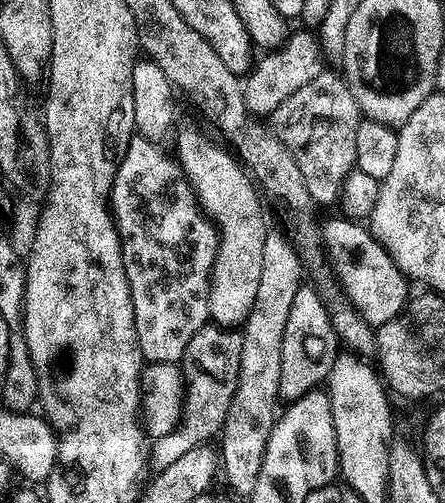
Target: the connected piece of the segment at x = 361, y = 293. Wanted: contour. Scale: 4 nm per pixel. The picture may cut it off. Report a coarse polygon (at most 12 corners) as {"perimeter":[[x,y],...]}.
{"perimeter":[[354,218],[322,243],[350,307],[371,326],[408,303],[407,277]]}

